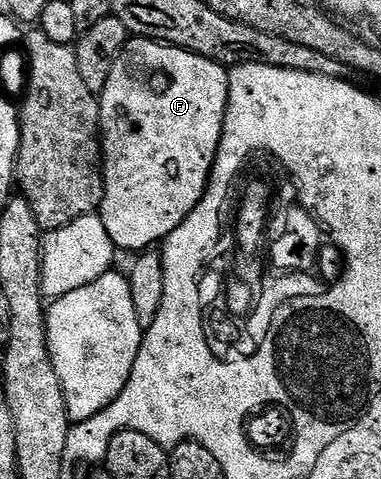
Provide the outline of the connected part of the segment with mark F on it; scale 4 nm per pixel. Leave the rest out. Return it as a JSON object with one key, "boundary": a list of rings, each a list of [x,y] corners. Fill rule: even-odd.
{"boundary":[[[133,37],[98,97],[104,168],[104,199],[98,213],[113,247],[144,252],[183,226],[206,192],[228,107],[228,70],[189,50]]]}

